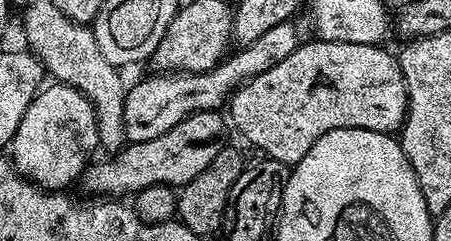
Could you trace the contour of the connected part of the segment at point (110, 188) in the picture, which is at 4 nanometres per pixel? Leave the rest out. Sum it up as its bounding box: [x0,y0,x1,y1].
[83,109,227,195]

